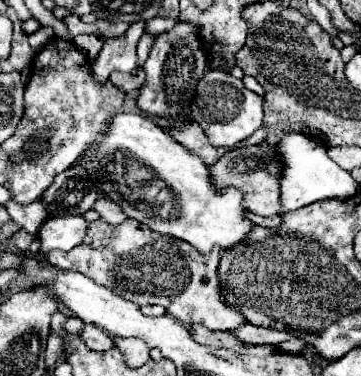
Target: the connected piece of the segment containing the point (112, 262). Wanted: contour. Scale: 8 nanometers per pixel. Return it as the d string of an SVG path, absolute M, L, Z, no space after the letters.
M127 218L117 226L105 224L103 220L91 222L79 246L69 252L51 250L47 262L63 270L77 270L95 284L111 288L115 294L121 294L137 306L161 304L183 324L201 324L209 330L233 330L243 326L245 318L221 298L217 276L219 256L221 248L213 248L209 254L199 254L183 240L157 234L147 224Z

